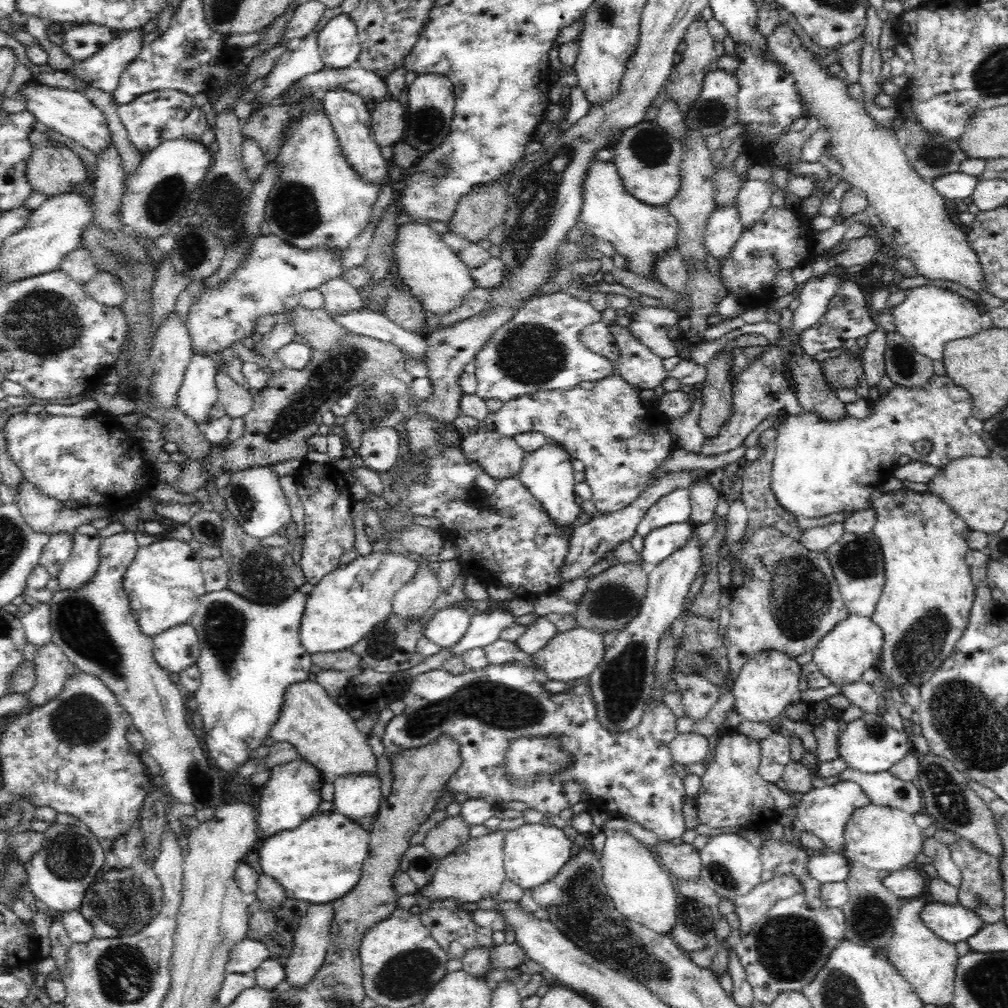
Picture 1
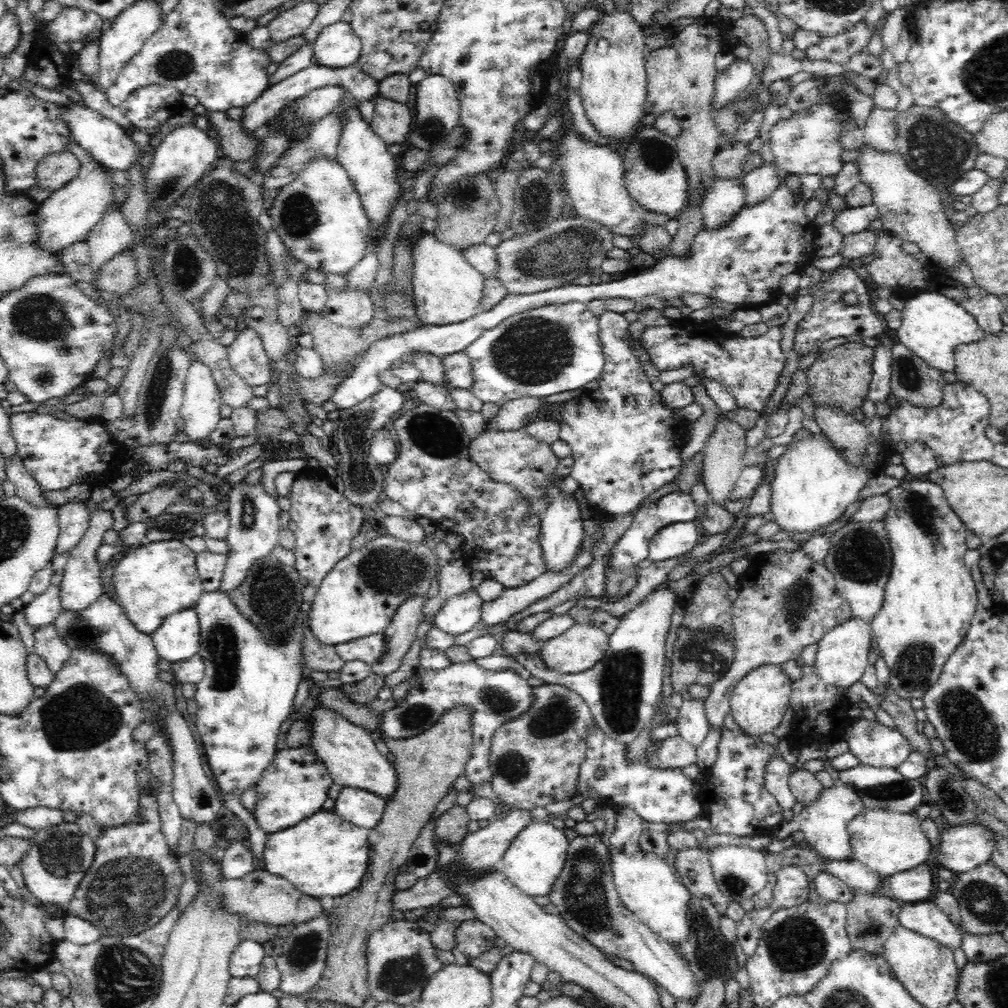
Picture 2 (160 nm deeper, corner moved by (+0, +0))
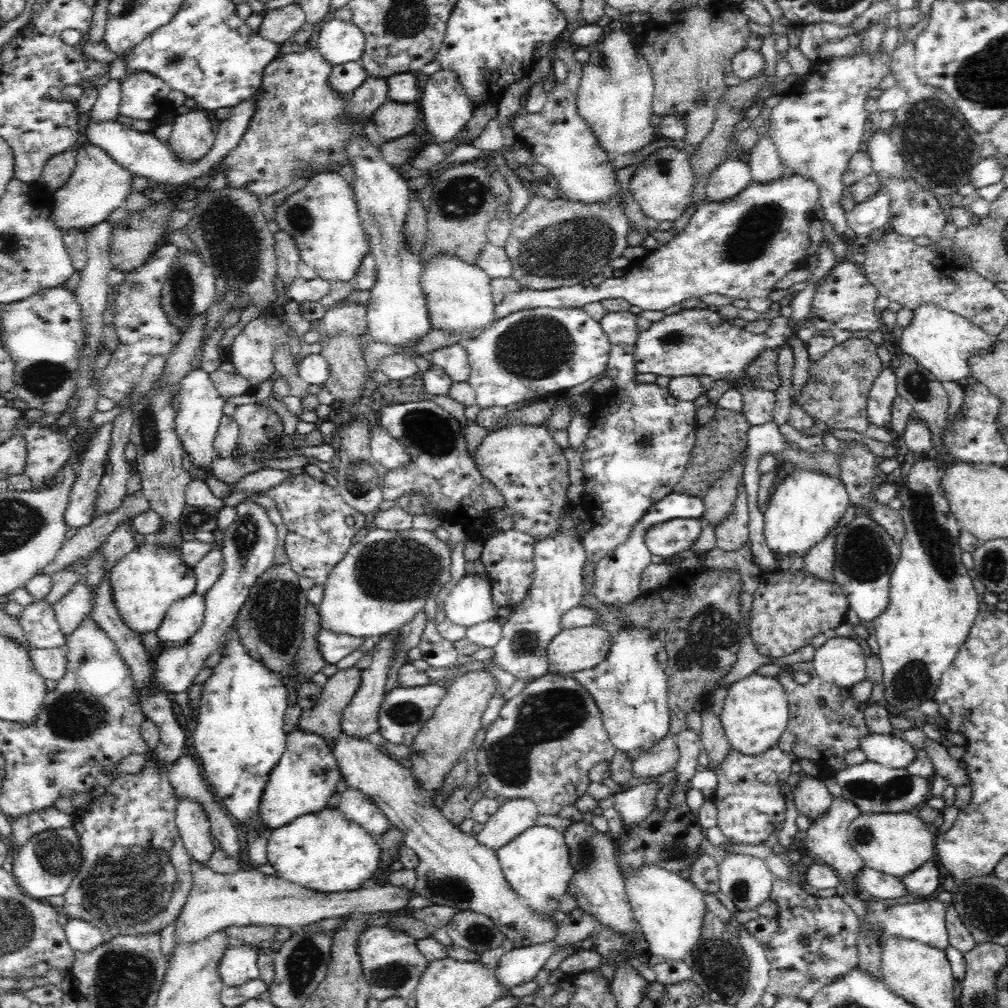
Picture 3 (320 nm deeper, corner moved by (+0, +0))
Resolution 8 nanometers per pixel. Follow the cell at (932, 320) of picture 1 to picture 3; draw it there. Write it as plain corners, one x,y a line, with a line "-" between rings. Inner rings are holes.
931,303
922,304
913,310
911,323
903,328
900,350
929,370
940,382
960,382
970,376
968,358
972,354
984,354
992,350
997,341
995,335
988,334
979,326
972,324
967,318
954,314
950,310
934,306

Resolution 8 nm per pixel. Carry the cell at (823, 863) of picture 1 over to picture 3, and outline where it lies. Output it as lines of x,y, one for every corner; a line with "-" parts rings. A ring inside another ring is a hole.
862,868
856,881
860,883
860,890
865,890
870,896
880,900
908,896
908,889
902,884
902,879
873,868

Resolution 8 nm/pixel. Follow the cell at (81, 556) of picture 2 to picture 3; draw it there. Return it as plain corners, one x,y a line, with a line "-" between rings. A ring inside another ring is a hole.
80,578
76,584
74,584
74,588
67,592
59,601
56,601
52,608
55,612
55,617
58,623
58,627
60,627
60,631
64,633
64,637
68,637
84,620
84,617
90,614
92,610
90,589
86,586
85,578

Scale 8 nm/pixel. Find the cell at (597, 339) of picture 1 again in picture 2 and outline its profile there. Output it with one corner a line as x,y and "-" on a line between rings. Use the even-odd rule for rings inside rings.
606,310
598,317
598,339
602,353
605,356
605,365
597,379
599,387
592,391
585,391
580,396
559,403
547,403
536,397
516,398
505,402
500,412
490,418
488,428
496,432
508,430
522,430
526,425
537,420
552,419
560,423
560,440
567,442
571,449
574,464
569,475
576,479
581,486
580,495
591,506
591,509
611,517
620,517
634,512
648,496
652,496
662,486
670,484
678,472
681,472
682,447
688,435
689,422
680,415
678,409
670,408
664,401
660,391
650,385
652,379
646,376
642,365
636,359
634,350
628,343
629,322
622,314
-
550,405
562,405
562,414
558,418
549,418
547,408

